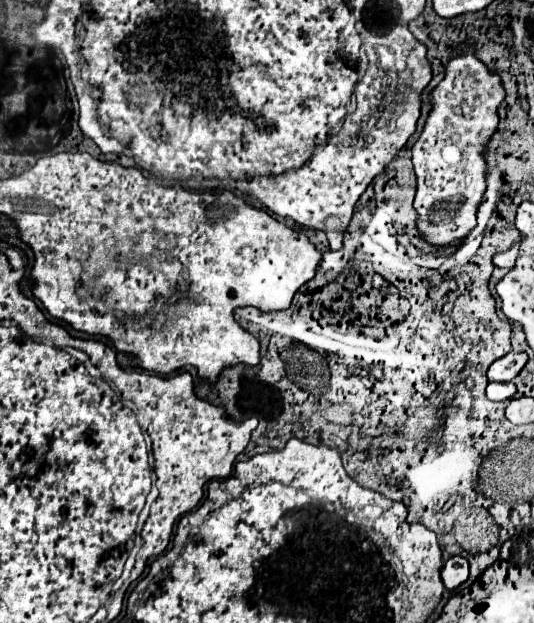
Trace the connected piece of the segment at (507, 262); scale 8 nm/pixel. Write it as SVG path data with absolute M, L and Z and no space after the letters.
M514 244L512 248L508 248L506 252L494 254L494 256L492 256L492 262L494 262L494 266L498 266L498 268L512 268L514 262L516 262L516 256L518 256L518 244Z

